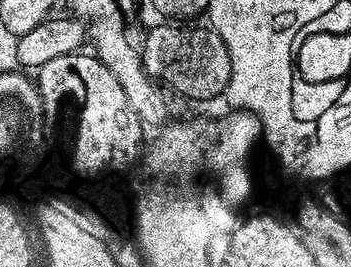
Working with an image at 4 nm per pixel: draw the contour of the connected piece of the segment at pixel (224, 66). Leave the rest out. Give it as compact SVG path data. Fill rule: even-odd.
M163 24L167 26L155 26L147 34L143 46L141 42L141 53L143 56L143 66L147 70L152 80L162 84L177 93L186 96L187 99L196 102L207 102L210 98L215 98L226 91L229 80L231 79L231 61L229 60L229 52L225 48L225 44L221 40L221 36L217 36L214 30L204 28L204 30L190 30L187 24Z

